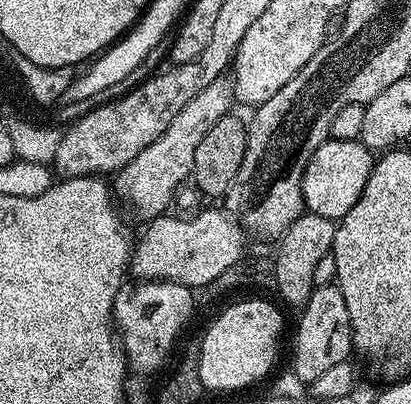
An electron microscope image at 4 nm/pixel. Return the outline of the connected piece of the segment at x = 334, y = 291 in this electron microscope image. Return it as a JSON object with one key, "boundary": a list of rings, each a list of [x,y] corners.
{"boundary":[[[333,282],[315,285],[298,316],[300,321],[296,324],[296,337],[292,340],[292,372],[304,386],[311,386],[314,378],[321,377],[326,370],[353,355],[350,310],[346,310],[342,290]]]}

